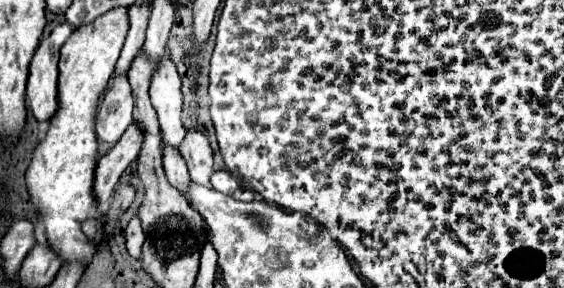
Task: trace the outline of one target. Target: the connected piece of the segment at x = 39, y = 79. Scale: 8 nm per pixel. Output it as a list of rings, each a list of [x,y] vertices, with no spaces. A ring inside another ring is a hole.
[[[67,24],[57,26],[51,32],[51,36],[47,36],[39,44],[39,48],[29,64],[27,100],[29,100],[29,106],[31,106],[37,122],[49,122],[59,110],[57,62],[59,62],[59,50],[71,32],[73,30]]]

